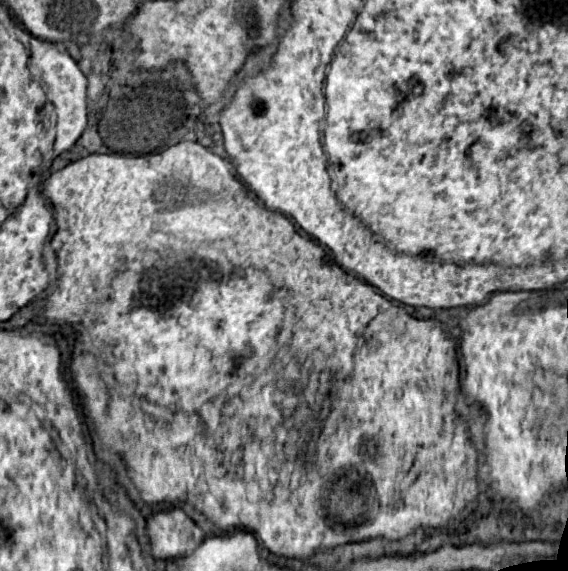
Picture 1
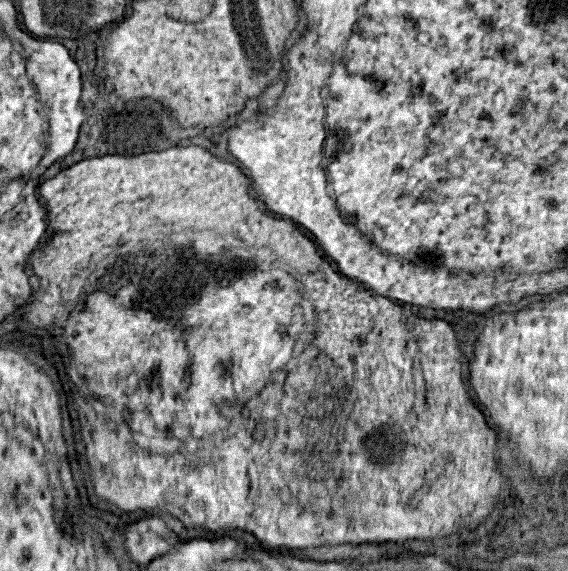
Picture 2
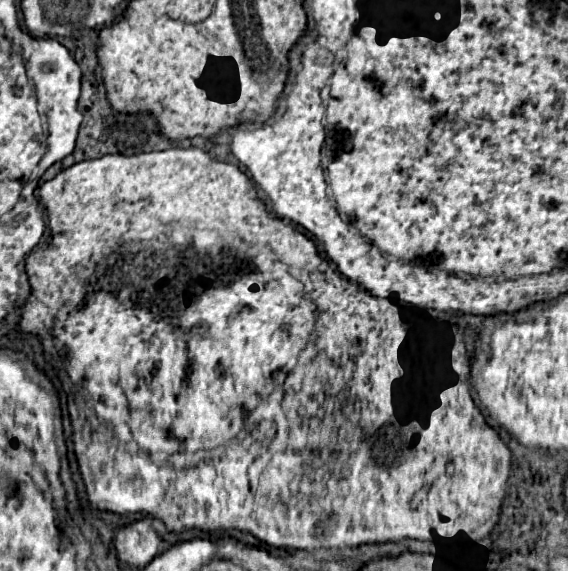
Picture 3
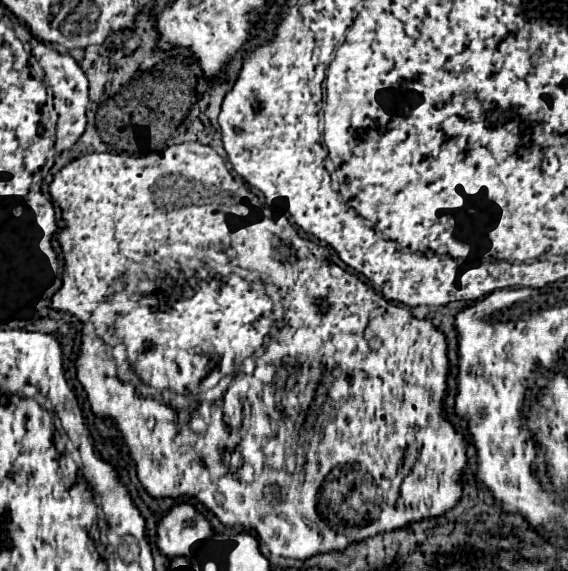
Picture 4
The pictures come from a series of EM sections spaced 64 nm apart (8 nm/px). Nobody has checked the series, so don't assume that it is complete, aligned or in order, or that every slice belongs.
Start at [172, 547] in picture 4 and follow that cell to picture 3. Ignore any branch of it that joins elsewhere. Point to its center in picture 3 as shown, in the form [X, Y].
[137, 544]

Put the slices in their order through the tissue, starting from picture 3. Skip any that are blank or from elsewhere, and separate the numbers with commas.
3, 2, 1, 4

